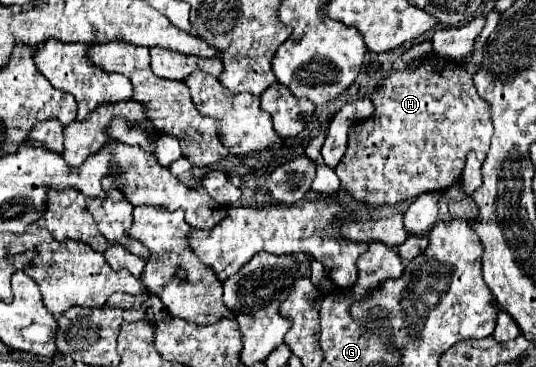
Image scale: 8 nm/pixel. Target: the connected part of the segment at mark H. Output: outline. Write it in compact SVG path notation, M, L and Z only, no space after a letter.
M472 54L462 60L422 56L406 62L404 68L384 78L384 82L370 96L374 114L350 128L348 150L336 166L342 186L356 202L378 208L384 204L394 206L426 192L444 192L458 184L468 152L476 152L480 162L486 158L486 152L490 150L492 122L490 104L478 96L472 82L478 68L482 68L482 62L476 62Z

